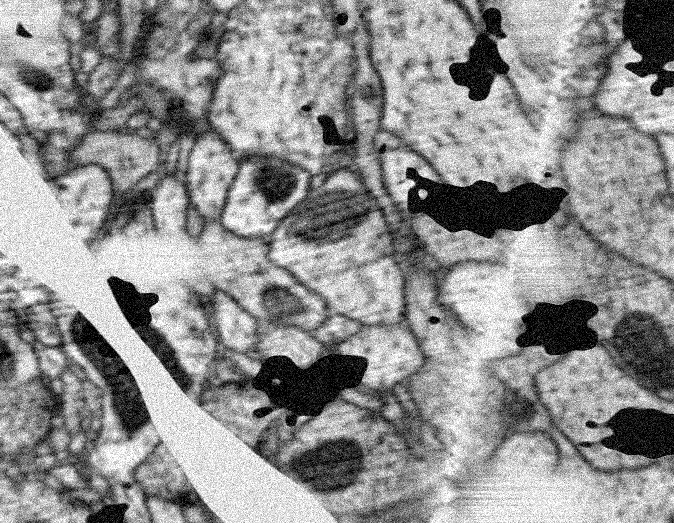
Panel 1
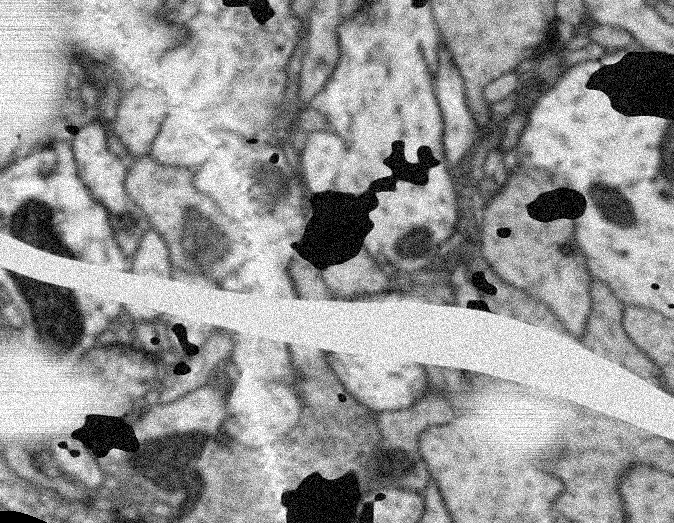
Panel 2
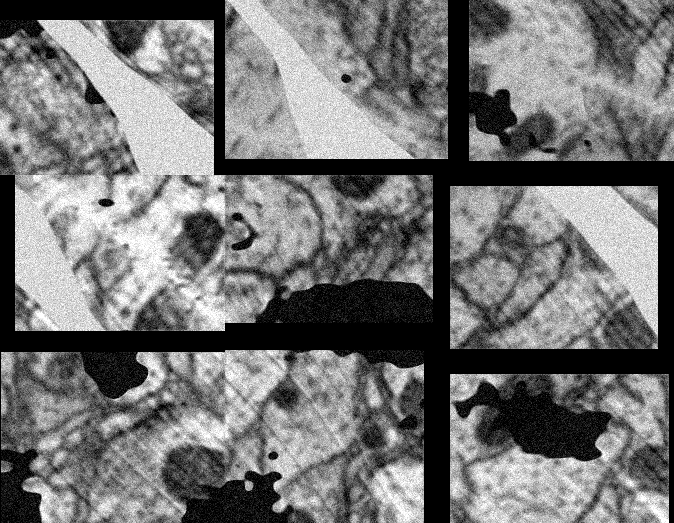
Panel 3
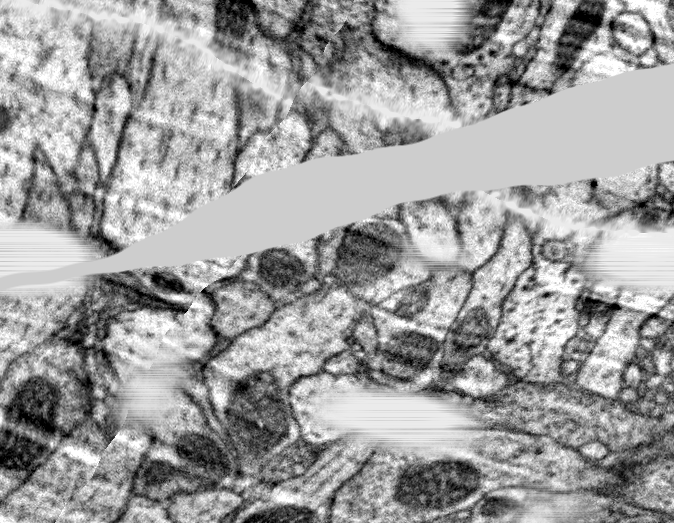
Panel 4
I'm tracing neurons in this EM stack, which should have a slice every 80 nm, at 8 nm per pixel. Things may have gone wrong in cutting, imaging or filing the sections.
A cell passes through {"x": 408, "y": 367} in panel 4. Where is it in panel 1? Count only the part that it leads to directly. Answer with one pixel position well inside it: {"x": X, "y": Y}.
{"x": 240, "y": 267}

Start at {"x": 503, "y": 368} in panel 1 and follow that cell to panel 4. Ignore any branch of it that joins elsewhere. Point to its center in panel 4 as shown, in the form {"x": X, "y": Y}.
{"x": 185, "y": 455}

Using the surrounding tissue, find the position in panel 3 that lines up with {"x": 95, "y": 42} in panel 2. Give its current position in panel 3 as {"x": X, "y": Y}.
{"x": 363, "y": 202}

